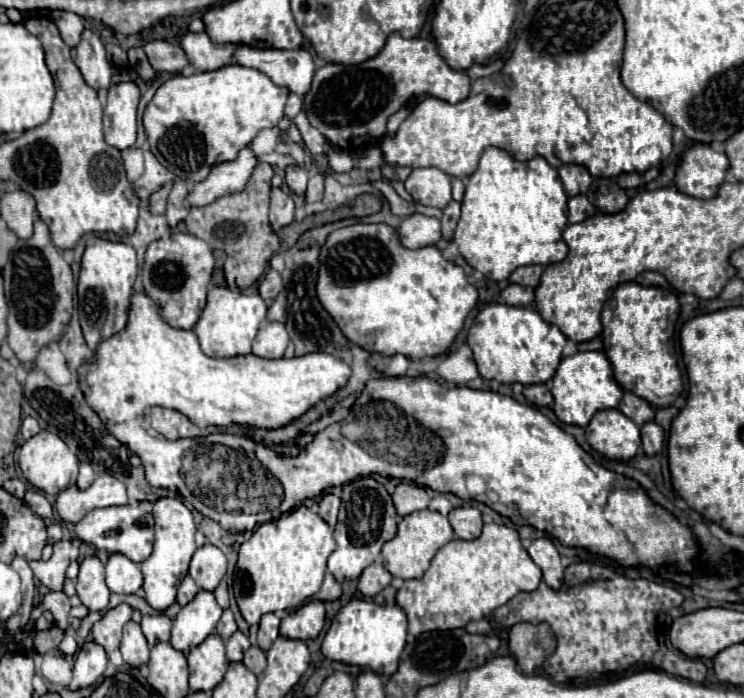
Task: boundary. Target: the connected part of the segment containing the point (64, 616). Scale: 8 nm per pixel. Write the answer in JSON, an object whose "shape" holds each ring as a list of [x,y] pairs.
{"shape":[[[50,591],[47,593],[40,606],[34,608],[32,612],[32,620],[36,620],[44,610],[50,610],[54,614],[54,618],[58,618],[58,626],[60,628],[68,628],[69,612],[71,610],[71,605],[69,602],[69,597],[63,592]]]}

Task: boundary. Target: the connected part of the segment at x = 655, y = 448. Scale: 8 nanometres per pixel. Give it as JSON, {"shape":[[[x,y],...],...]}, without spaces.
{"shape":[[[646,422],[642,428],[642,448],[646,452],[646,456],[654,456],[662,450],[664,446],[664,430],[662,426],[658,426],[656,422]]]}

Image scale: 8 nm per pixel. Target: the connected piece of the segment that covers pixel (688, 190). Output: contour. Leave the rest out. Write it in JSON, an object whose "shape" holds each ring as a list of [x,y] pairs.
{"shape":[[[706,144],[692,146],[676,172],[676,188],[694,198],[714,198],[726,180],[728,156]]]}

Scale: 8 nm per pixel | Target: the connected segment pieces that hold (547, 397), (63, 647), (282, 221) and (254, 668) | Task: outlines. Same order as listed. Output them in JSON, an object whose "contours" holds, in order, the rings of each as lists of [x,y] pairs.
{"contours":[[[[546,384],[524,386],[524,396],[532,406],[552,406],[552,394]]],[[[66,634],[64,638],[62,638],[62,642],[60,642],[60,646],[58,646],[58,650],[64,654],[64,656],[74,656],[76,652],[78,652],[78,644],[76,644],[76,640],[74,640],[74,636],[70,636],[70,634]]],[[[282,188],[272,190],[270,198],[270,226],[274,232],[288,226],[294,220],[294,200]]],[[[250,646],[248,652],[244,652],[242,664],[254,674],[262,674],[266,670],[266,654],[258,646]]]]}

